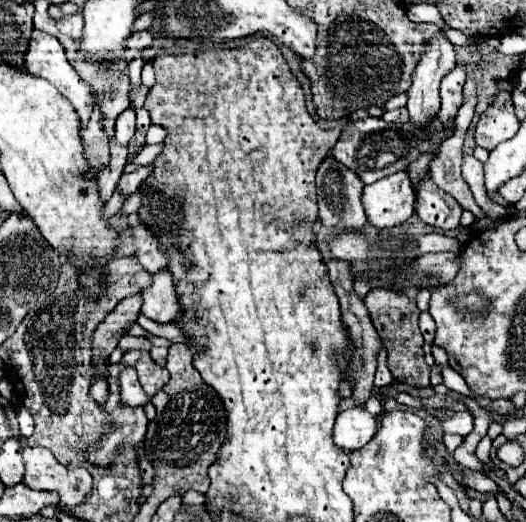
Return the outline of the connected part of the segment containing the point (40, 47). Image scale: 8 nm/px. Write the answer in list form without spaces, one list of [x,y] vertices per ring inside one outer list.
[[[33,29],[31,39],[29,39],[29,47],[27,47],[27,53],[25,53],[25,69],[27,69],[31,75],[43,77],[43,79],[47,79],[51,85],[55,85],[57,91],[61,91],[61,95],[65,95],[65,97],[71,101],[71,105],[75,107],[75,111],[77,111],[79,117],[81,117],[81,123],[87,125],[87,121],[89,121],[89,117],[91,117],[91,113],[93,113],[93,107],[95,107],[95,103],[93,103],[93,101],[95,101],[93,89],[91,89],[91,87],[77,75],[77,71],[71,67],[71,63],[67,61],[67,55],[65,55],[63,45],[61,45],[55,37],[51,37],[51,35],[47,35],[47,33],[39,31],[39,29]]]

